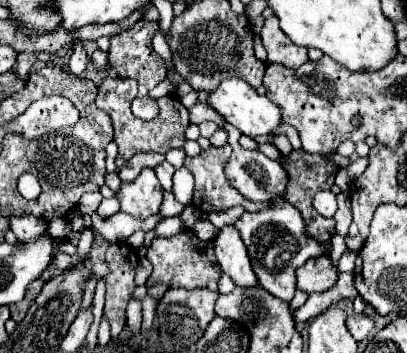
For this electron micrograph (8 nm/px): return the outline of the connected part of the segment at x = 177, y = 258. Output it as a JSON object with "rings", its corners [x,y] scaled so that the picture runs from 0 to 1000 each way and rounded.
{"rings":[[[450,652],[420,674],[381,674],[361,708],[361,731],[376,748],[376,776],[361,793],[361,816],[381,805],[410,805],[415,816],[509,816],[514,793],[543,788],[543,754],[528,731],[528,680],[494,686],[469,652]]]}

